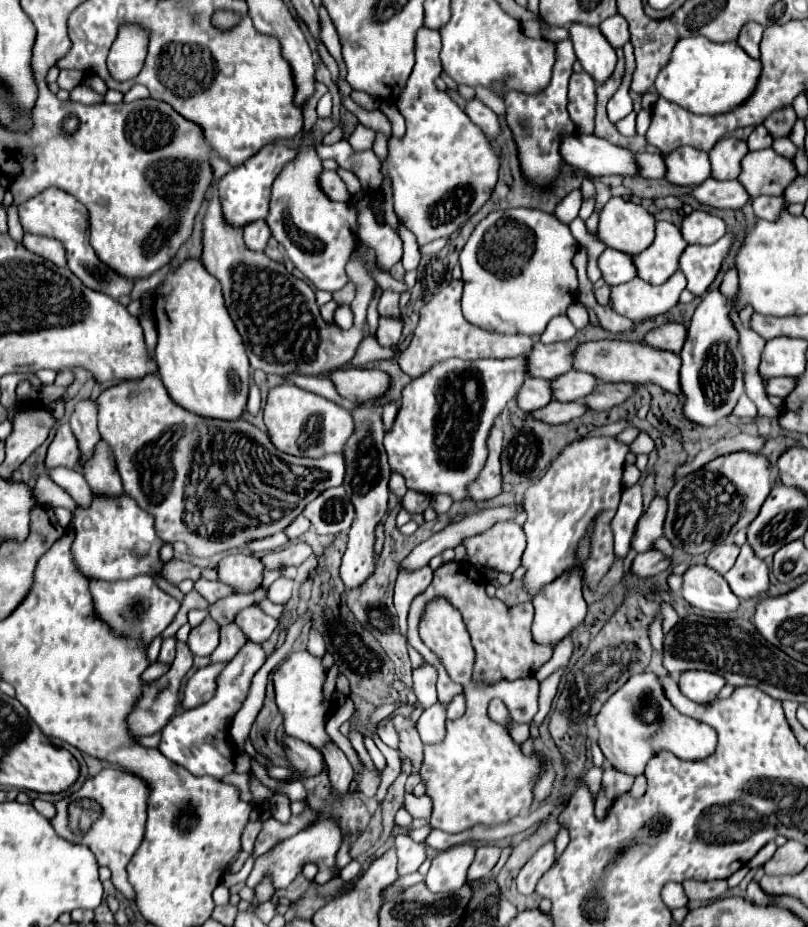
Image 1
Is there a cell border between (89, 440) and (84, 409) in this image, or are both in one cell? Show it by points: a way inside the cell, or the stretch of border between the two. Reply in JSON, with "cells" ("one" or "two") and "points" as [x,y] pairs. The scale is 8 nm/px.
{"cells":"one","points":[[92,425]]}

